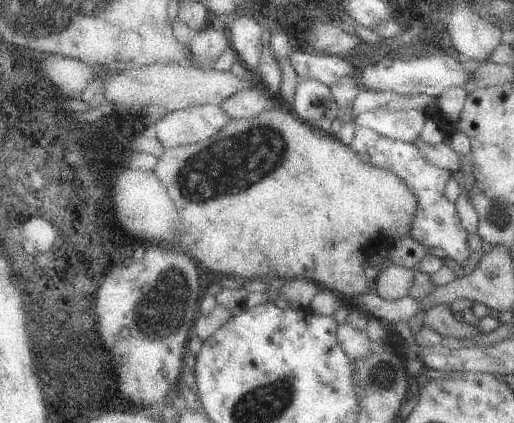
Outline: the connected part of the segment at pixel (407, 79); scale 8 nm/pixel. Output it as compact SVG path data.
M429 50L428 54L420 59L403 61L397 57L383 57L378 61L372 60L358 74L361 88L370 91L393 91L398 93L426 94L437 98L446 88L463 87L472 74L465 72L462 58L451 50L436 52Z

